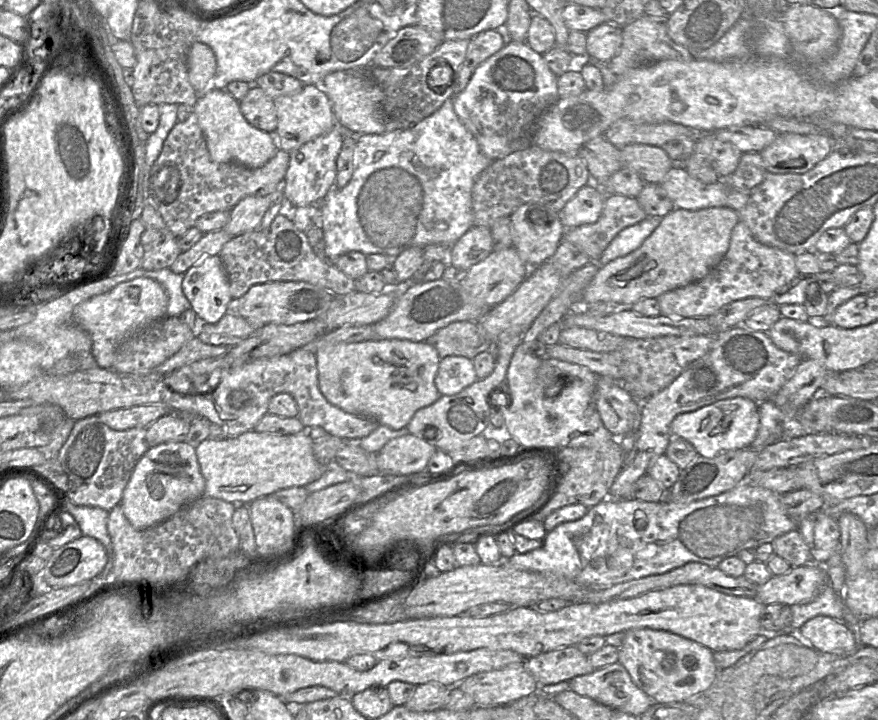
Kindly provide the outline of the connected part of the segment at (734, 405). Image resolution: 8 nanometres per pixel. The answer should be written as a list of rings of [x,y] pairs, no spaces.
[[[744,397],[727,398],[695,411],[677,415],[671,425],[673,438],[688,441],[699,456],[712,458],[719,453],[750,447],[760,425],[758,403]]]

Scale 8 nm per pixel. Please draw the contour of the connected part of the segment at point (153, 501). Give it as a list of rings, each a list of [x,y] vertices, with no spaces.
[[[165,442],[150,447],[136,463],[120,505],[131,525],[139,530],[167,520],[182,507],[204,496],[205,479],[195,448],[182,442]]]

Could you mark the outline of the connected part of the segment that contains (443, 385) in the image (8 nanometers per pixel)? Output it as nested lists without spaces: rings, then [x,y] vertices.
[[[446,356],[439,362],[435,386],[440,395],[459,393],[478,379],[473,360],[463,356]]]

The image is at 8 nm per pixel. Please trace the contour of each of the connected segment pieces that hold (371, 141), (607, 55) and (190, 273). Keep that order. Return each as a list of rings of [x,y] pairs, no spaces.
[[[453,98],[446,99],[436,112],[408,129],[355,135],[336,121],[335,126],[344,137],[355,137],[354,170],[346,186],[333,188],[319,204],[326,259],[334,261],[351,251],[359,251],[366,256],[383,254],[394,259],[413,246],[440,244],[451,247],[474,226],[472,188],[477,176],[492,161],[482,153],[474,136],[456,115]]]
[[[603,23],[587,32],[587,58],[608,63],[620,50],[622,28]]]
[[[219,256],[205,257],[184,274],[182,290],[200,323],[218,322],[233,299]]]

